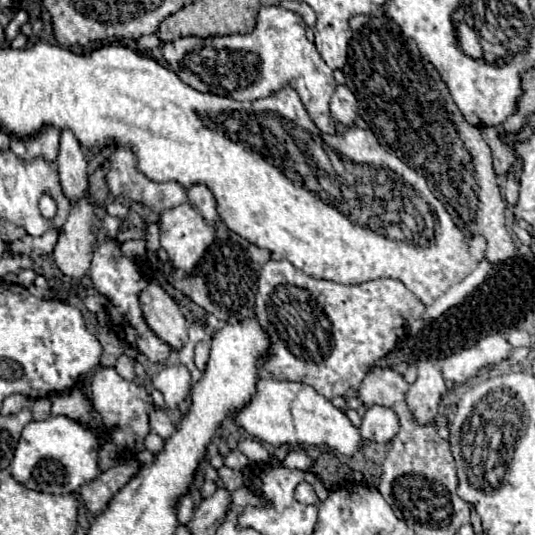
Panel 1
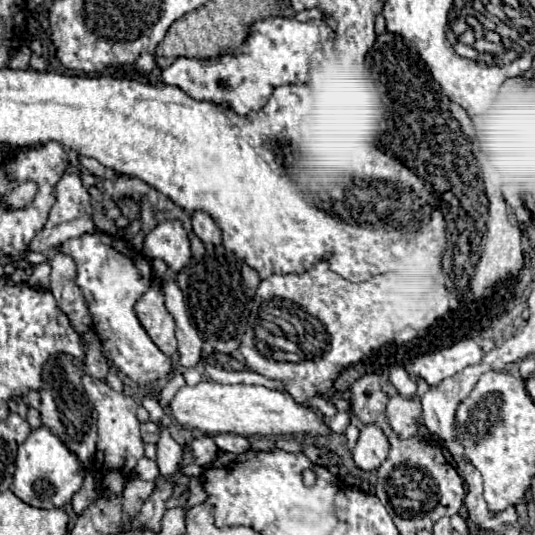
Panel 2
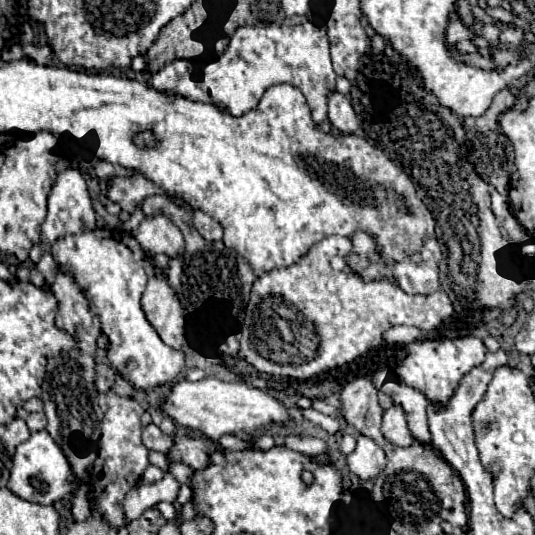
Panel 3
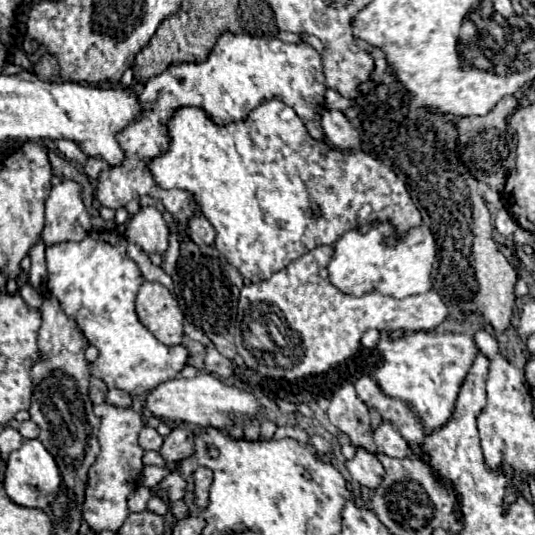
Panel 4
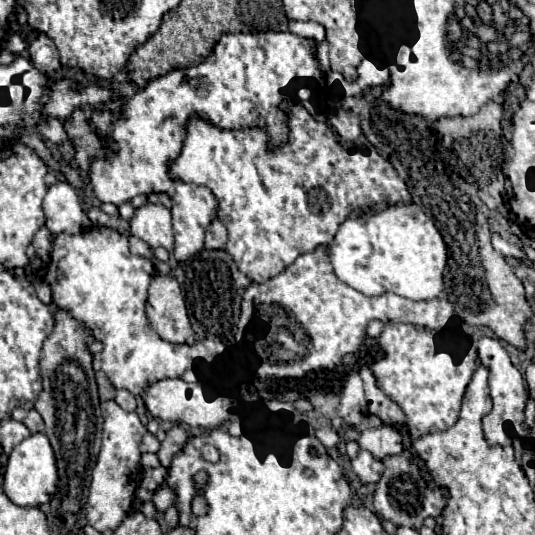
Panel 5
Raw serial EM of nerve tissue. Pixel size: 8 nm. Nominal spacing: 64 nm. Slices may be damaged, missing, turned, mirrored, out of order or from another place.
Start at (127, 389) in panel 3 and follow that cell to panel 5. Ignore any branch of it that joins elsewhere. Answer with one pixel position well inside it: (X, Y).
(129, 402)

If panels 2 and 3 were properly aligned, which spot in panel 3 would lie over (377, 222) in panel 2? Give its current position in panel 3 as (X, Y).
(377, 215)

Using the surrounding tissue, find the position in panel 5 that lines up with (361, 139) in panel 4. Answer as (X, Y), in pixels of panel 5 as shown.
(362, 127)

